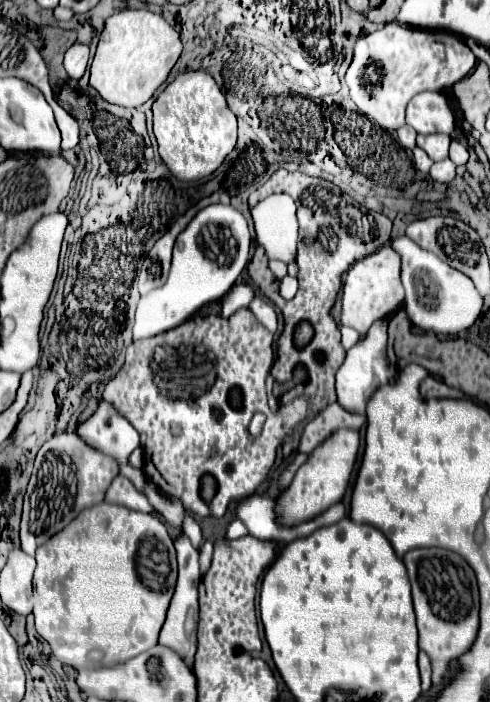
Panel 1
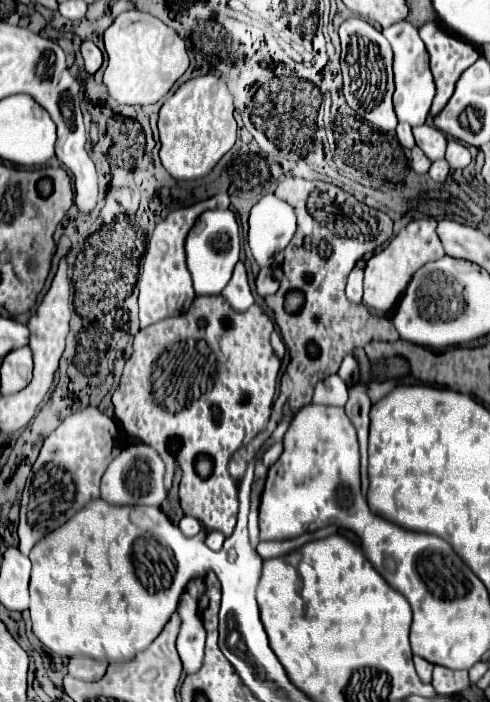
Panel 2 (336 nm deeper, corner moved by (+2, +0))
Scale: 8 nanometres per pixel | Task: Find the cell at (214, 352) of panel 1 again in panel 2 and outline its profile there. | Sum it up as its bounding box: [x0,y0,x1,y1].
[112,295,280,537]

